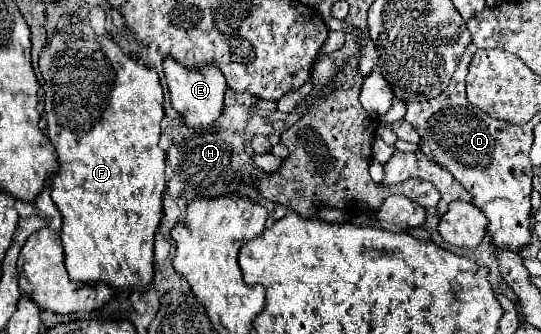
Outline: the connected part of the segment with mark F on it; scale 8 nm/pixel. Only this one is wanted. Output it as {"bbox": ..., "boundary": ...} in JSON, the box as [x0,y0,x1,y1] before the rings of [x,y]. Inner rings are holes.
{"bbox":[40,26,166,290],"boundary":[[[82,26],[80,30],[60,30],[58,34],[54,34],[44,52],[40,54],[40,70],[44,76],[44,116],[48,120],[48,136],[58,152],[58,160],[60,160],[60,170],[58,174],[52,178],[52,200],[58,206],[60,214],[62,214],[62,246],[64,246],[64,254],[66,254],[66,270],[70,280],[80,282],[80,284],[90,284],[90,282],[104,282],[112,288],[118,290],[148,290],[148,286],[152,284],[152,276],[154,276],[154,236],[156,230],[160,226],[162,220],[162,198],[166,192],[166,154],[160,148],[160,122],[164,118],[164,108],[162,108],[162,86],[158,80],[158,74],[152,68],[146,68],[144,64],[140,64],[138,60],[130,58],[128,54],[124,54],[106,34],[96,34],[92,32],[90,26]]]}

